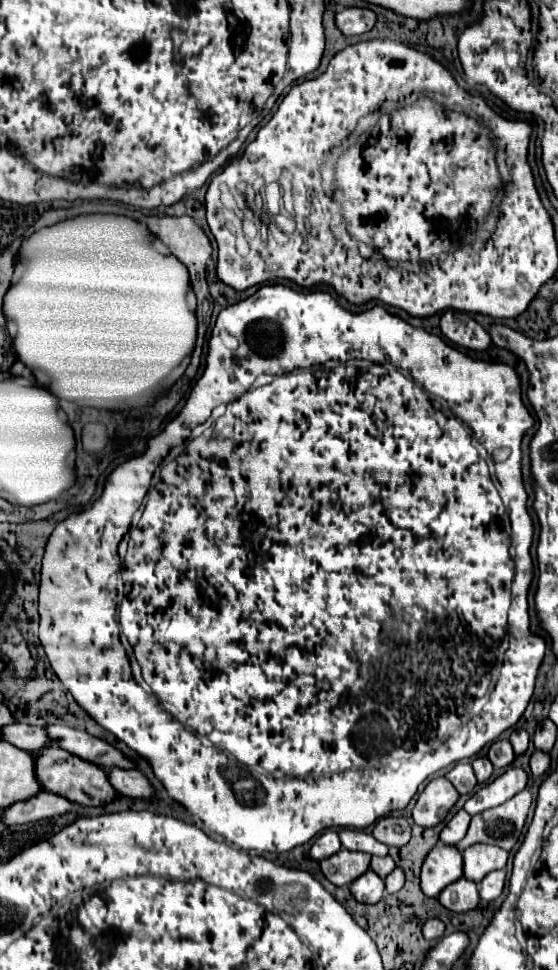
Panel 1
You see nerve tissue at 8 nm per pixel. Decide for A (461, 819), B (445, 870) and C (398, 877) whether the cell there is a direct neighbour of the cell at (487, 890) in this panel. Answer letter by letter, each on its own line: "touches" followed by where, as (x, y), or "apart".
A: apart
B: apart
C: apart

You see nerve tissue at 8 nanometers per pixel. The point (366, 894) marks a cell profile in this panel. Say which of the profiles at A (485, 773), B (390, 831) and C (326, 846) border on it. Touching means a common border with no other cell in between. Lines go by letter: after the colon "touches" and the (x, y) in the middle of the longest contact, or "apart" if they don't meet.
A: apart
B: apart
C: apart

